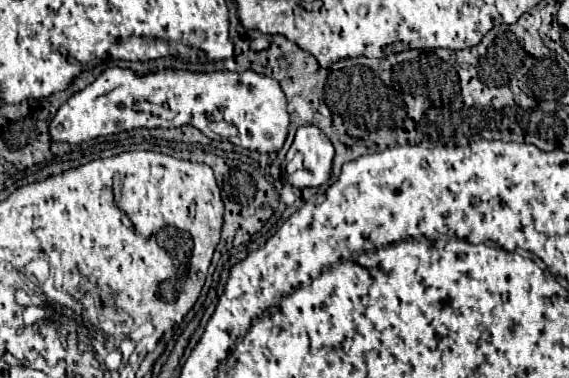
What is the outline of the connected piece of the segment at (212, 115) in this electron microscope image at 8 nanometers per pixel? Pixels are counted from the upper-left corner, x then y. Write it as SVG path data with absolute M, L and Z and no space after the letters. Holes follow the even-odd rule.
M109 67L105 69L91 85L83 91L75 93L67 103L61 105L55 119L49 125L49 133L53 141L67 141L67 143L81 143L99 135L113 135L137 127L183 127L187 125L187 111L189 111L189 125L197 127L201 133L221 139L213 131L209 131L211 121L225 121L233 123L239 129L239 135L231 139L231 143L253 149L259 153L275 153L283 147L287 139L289 127L289 111L285 93L273 77L243 71L211 71L211 73L195 73L189 69L159 69L147 75L139 75L131 69ZM149 101L169 111L169 117L157 117L145 111L137 111L135 105Z

